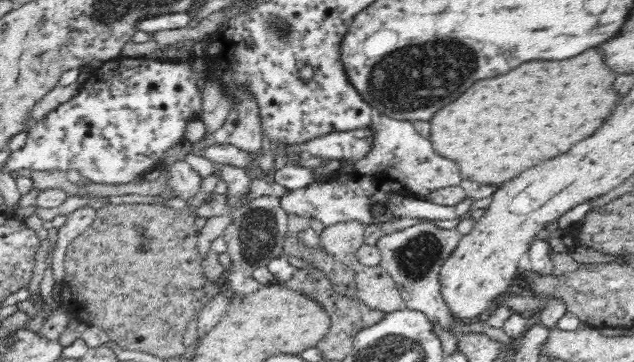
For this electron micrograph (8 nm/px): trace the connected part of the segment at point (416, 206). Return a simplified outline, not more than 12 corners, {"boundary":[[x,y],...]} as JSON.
{"boundary":[[388,194],[396,218],[451,220],[471,208],[465,197],[454,206]]}

